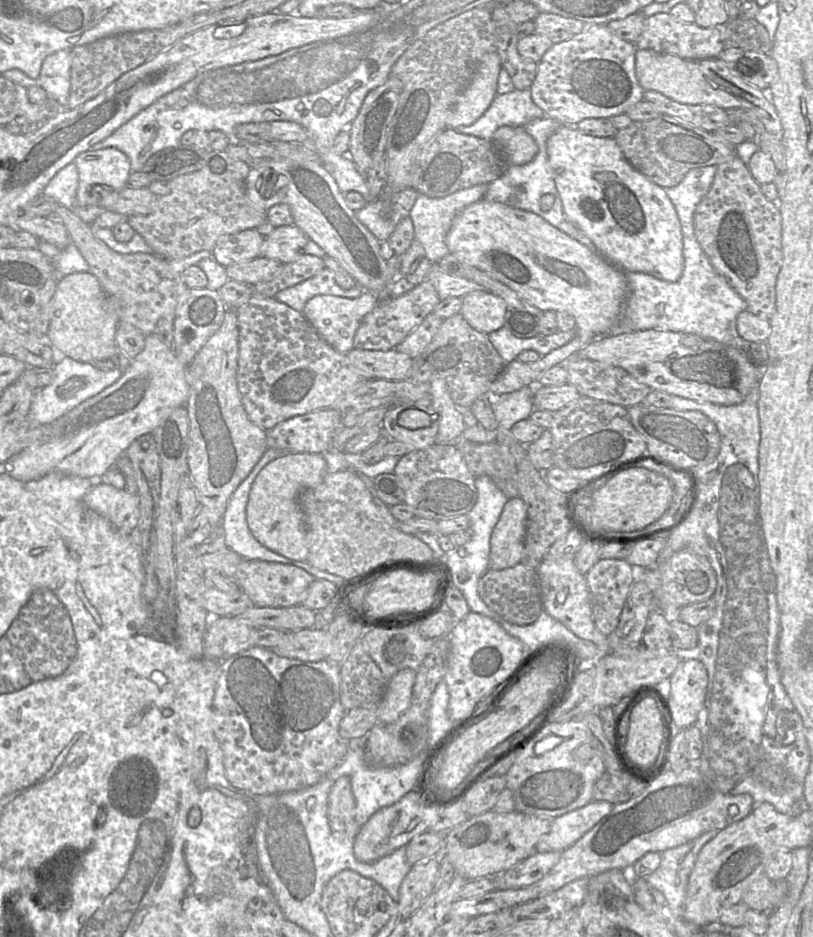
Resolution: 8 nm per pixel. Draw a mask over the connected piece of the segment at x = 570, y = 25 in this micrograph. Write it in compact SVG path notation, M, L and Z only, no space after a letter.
M540 12L533 21L535 33L548 37L553 44L569 40L587 27L582 21L547 12Z

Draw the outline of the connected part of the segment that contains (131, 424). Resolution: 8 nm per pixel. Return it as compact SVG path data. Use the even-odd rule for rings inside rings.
M156 333L146 335L144 341L143 350L131 359L115 383L54 422L33 425L29 430L29 445L7 463L9 475L23 482L53 472L99 480L135 439L153 433L174 408L186 406L187 366L179 362Z

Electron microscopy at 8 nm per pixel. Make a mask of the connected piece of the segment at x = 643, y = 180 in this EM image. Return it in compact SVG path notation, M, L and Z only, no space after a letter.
M560 125L547 141L547 155L554 174L555 185L561 197L565 217L591 240L599 254L625 272L647 273L668 282L676 282L680 279L684 269L683 235L675 207L663 187L642 175L626 160L614 137L595 137L582 133L575 126Z

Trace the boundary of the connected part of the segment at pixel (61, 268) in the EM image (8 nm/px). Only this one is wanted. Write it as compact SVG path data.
M41 241L37 249L50 259L59 280L69 274L89 271L88 263L73 243L59 249L52 244Z

